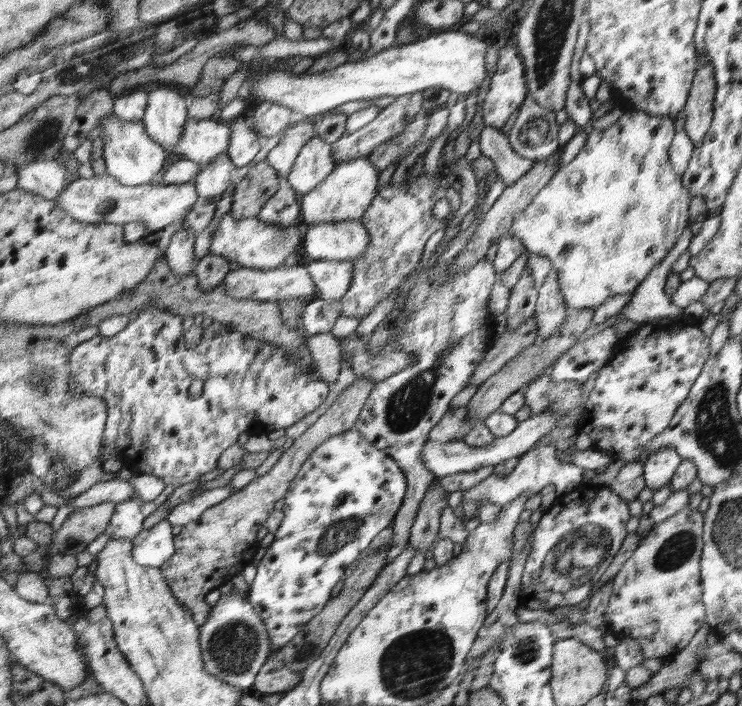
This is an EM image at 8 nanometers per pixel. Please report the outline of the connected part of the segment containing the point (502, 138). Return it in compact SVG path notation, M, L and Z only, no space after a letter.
M485 126L479 137L481 154L494 162L498 178L505 186L510 186L519 180L528 170L532 169L535 160L522 158L509 143L508 137L501 129Z

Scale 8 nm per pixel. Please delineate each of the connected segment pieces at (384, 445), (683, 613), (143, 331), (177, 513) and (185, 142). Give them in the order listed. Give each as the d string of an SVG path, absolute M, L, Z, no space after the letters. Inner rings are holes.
M483 258L470 270L451 272L449 268L450 265L438 268L436 263L429 270L422 270L418 283L401 302L404 308L400 308L402 312L396 317L393 326L403 330L399 342L400 351L416 359L408 368L375 384L354 426L376 448L389 453L407 477L407 494L400 506L399 515L395 516L392 546L387 552L384 568L410 542L412 524L434 480L435 474L428 470L422 457L427 436L443 415L451 410L450 401L470 384L471 376L486 358L486 352L482 350L488 342L488 296L497 279L495 266Z
M686 506L684 510L680 510L664 522L654 524L650 534L640 540L633 556L628 558L612 580L612 594L604 617L610 632L618 638L630 636L638 640L644 659L668 659L680 653L702 625L708 624L706 606L701 601L699 565L702 552L704 552L704 512L698 512L698 508Z
M153 307L144 310L118 336L108 338L100 335L84 344L76 344L71 356L71 371L74 392L104 397L109 404L111 416L100 462L107 460L108 453L116 451L115 457L122 458L124 466L134 474L153 474L168 483L166 490L153 503L145 503L139 495L117 503L110 522L110 532L113 538L116 536L126 540L135 540L145 530L144 524L148 517L158 511L175 490L198 481L200 476L214 470L218 466L216 462L220 454L232 446L242 432L249 436L262 436L292 426L324 402L329 388L324 381L315 384L307 377L300 377L300 366L287 361L282 348L264 344L229 324L214 321L203 330L200 343L188 349L184 316L176 316L167 308ZM194 380L204 382L198 396L188 393Z
M228 486L217 487L194 497L182 506L172 510L168 522L175 526L188 526L190 522L197 520L209 507L226 500L234 491Z
M193 118L188 120L187 130L174 152L204 167L215 160L217 154L222 154L227 150L230 139L229 123L221 124L211 118L206 120Z

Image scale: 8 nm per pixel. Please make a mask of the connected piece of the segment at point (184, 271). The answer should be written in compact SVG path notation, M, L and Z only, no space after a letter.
M182 225L174 234L169 248L166 251L172 270L178 276L190 276L195 268L194 256L196 234Z

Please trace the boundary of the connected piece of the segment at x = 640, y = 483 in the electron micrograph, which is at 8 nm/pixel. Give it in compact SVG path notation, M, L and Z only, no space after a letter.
M636 460L626 463L607 487L615 492L616 496L622 497L628 503L636 501L638 494L645 487L642 461Z

